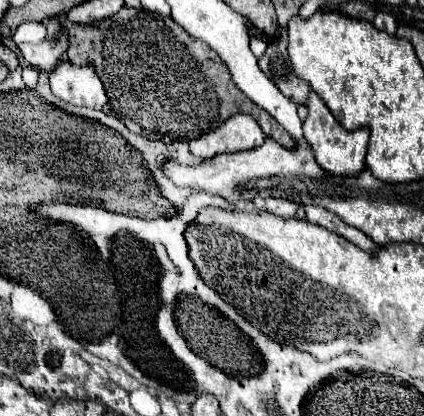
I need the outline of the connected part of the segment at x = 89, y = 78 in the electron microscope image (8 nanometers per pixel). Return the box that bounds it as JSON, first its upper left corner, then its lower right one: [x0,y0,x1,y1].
[48,61,110,111]

